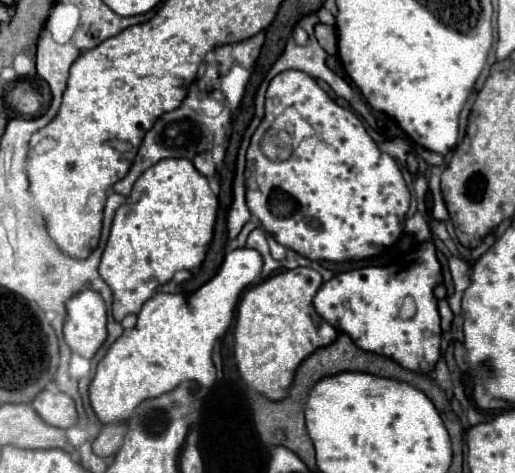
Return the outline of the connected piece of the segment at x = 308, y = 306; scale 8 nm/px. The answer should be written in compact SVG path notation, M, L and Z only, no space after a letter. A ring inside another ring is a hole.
M297 267L253 285L239 303L235 325L237 369L251 389L273 401L287 395L299 363L317 347L325 347L337 337L337 331L315 313L311 303L321 283L323 279L315 269Z

